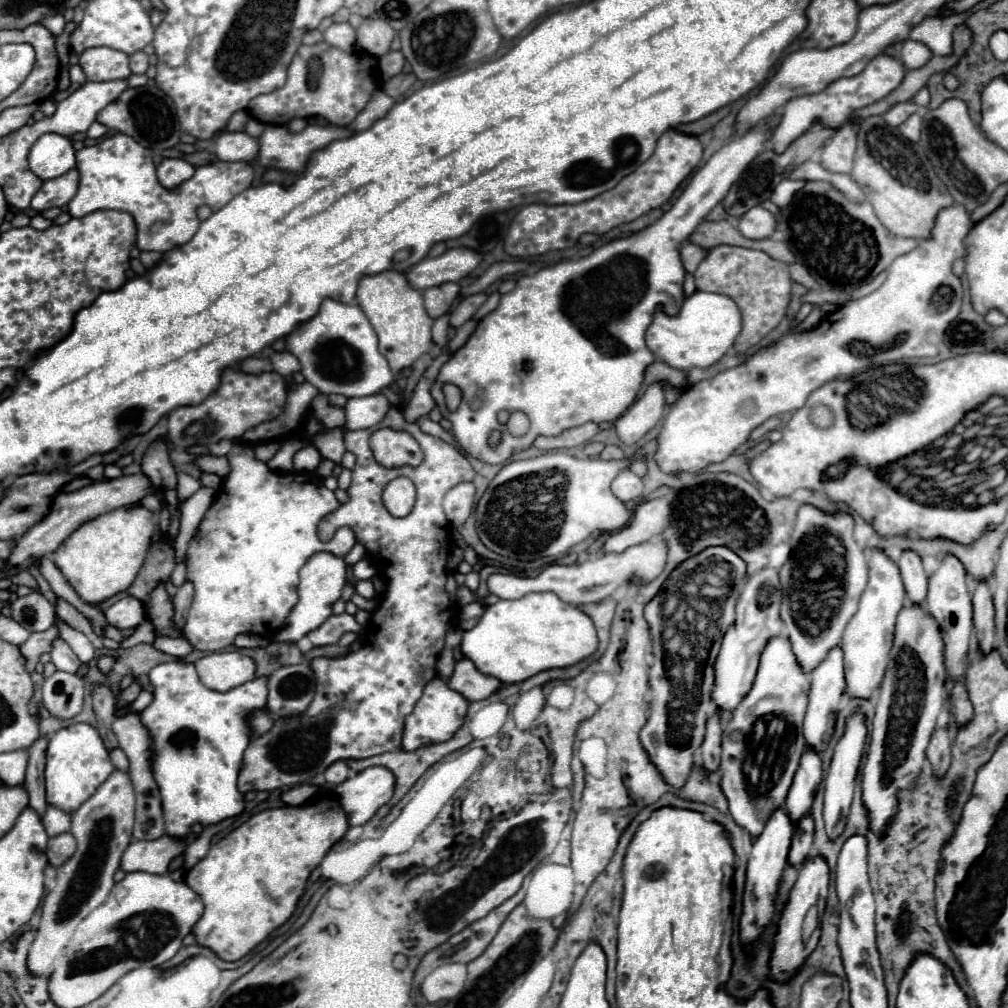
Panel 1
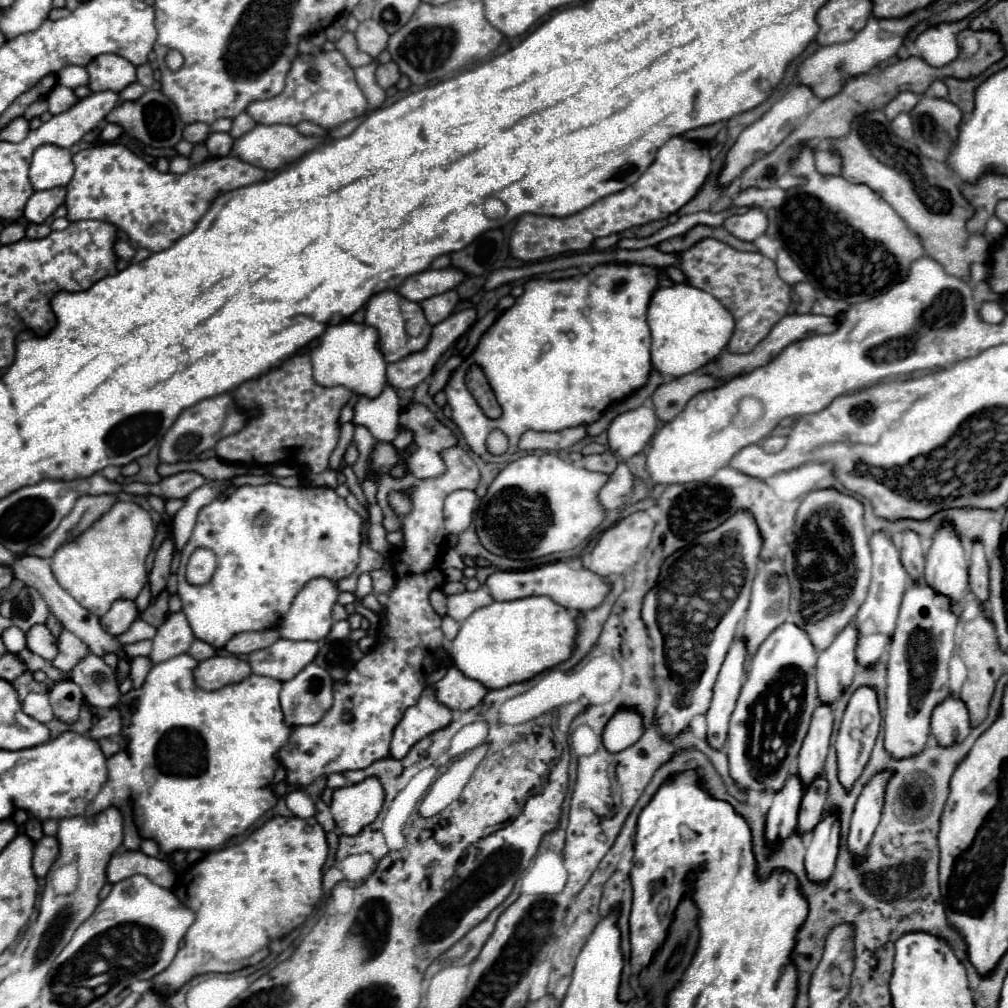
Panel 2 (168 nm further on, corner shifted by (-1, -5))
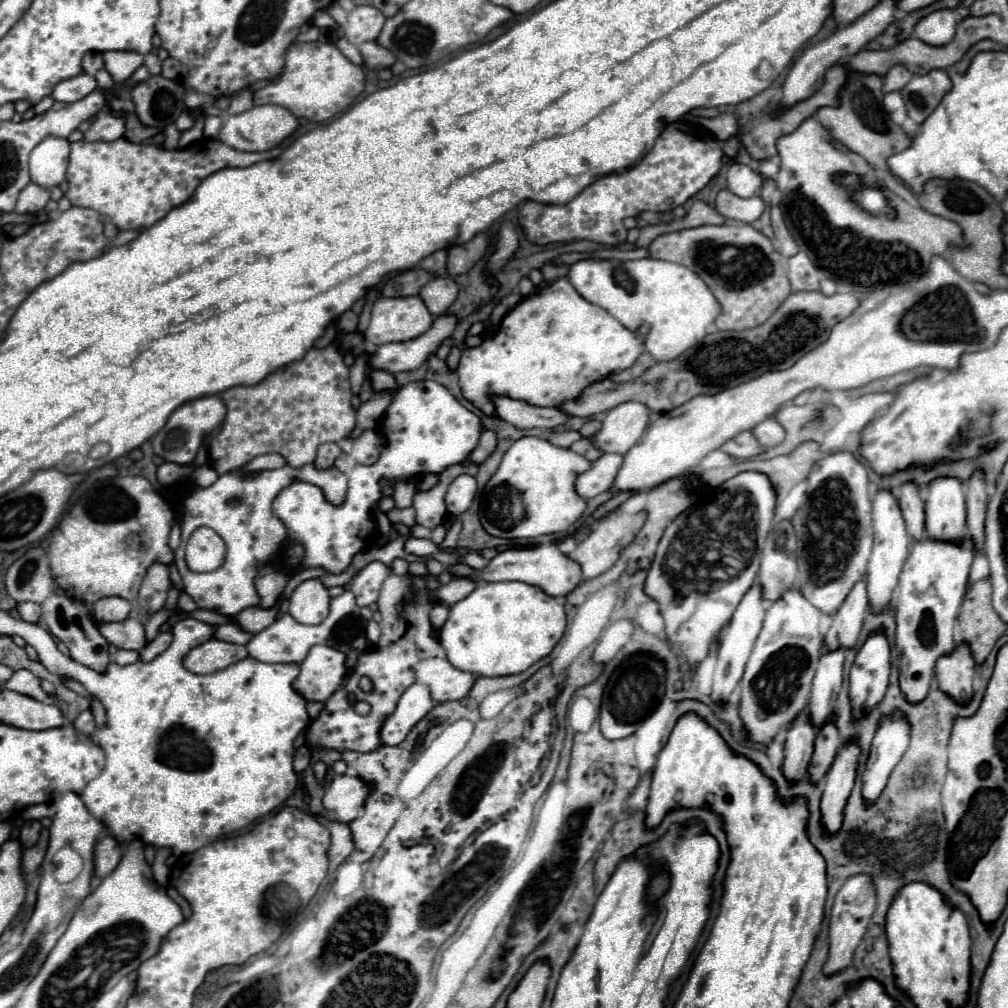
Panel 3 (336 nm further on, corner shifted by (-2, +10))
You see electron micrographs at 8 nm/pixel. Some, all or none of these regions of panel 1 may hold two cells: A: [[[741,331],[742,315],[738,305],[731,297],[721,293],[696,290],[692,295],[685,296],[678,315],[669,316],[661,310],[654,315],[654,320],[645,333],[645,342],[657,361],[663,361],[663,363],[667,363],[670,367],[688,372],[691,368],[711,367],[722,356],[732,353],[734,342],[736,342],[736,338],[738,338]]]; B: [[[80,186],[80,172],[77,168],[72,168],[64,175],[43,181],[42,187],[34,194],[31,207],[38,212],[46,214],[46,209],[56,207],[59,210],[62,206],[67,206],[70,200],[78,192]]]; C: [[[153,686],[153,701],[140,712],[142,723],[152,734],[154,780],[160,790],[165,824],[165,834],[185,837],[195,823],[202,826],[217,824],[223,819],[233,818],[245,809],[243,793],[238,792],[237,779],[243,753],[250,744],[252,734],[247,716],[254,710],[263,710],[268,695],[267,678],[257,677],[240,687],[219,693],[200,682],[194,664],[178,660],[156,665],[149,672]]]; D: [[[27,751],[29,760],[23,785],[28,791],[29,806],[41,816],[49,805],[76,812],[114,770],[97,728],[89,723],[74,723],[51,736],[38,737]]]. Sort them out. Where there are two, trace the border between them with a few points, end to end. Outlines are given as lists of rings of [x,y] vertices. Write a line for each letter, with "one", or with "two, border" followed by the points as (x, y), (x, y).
A: one
B: one
C: one
D: two, border (49, 736), (45, 752), (44, 770), (45, 799), (49, 804)

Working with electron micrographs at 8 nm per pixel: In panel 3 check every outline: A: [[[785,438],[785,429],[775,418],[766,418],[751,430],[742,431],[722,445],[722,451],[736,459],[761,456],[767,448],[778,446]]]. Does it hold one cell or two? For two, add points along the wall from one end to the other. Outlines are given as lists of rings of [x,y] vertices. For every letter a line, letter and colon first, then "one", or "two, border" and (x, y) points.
A: two, border (751, 430), (754, 437), (767, 447)

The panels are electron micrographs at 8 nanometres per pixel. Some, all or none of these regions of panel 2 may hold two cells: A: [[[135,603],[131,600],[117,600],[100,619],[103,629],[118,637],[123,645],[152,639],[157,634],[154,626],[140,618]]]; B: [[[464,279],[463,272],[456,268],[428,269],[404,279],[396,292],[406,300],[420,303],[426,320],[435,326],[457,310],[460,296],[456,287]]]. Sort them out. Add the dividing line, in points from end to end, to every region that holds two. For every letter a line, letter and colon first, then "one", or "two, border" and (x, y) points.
A: two, border (138, 615), (132, 621), (128, 630), (117, 636)
B: two, border (455, 289), (449, 289), (419, 302)

